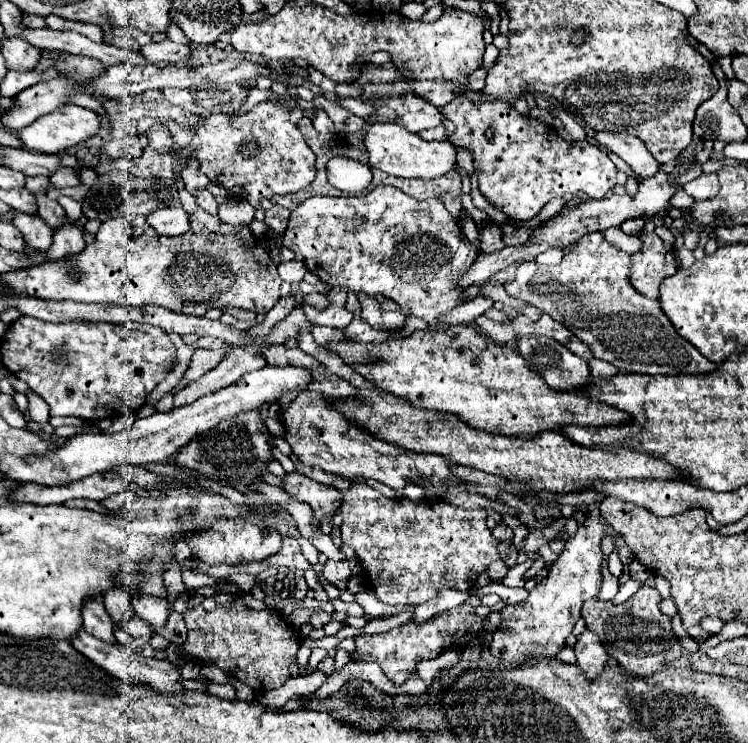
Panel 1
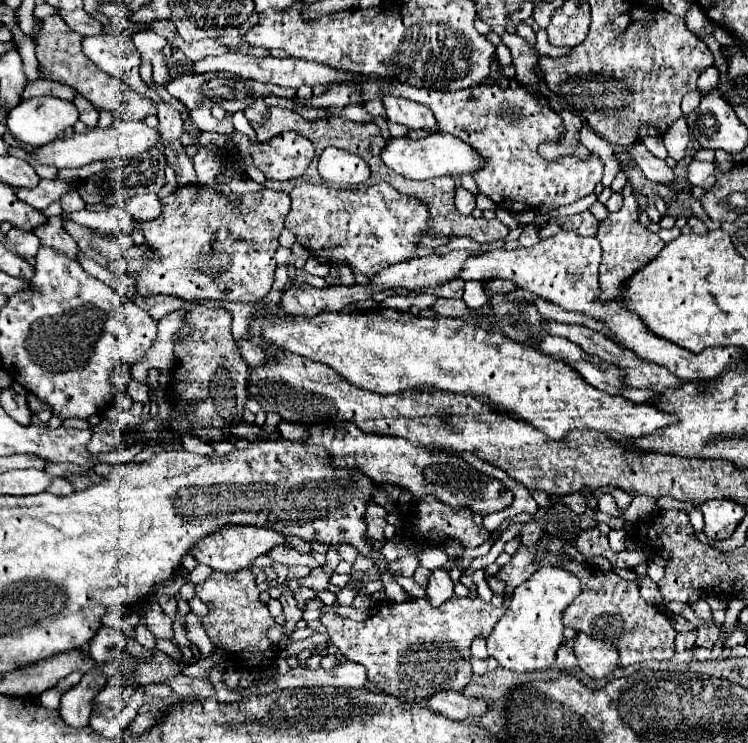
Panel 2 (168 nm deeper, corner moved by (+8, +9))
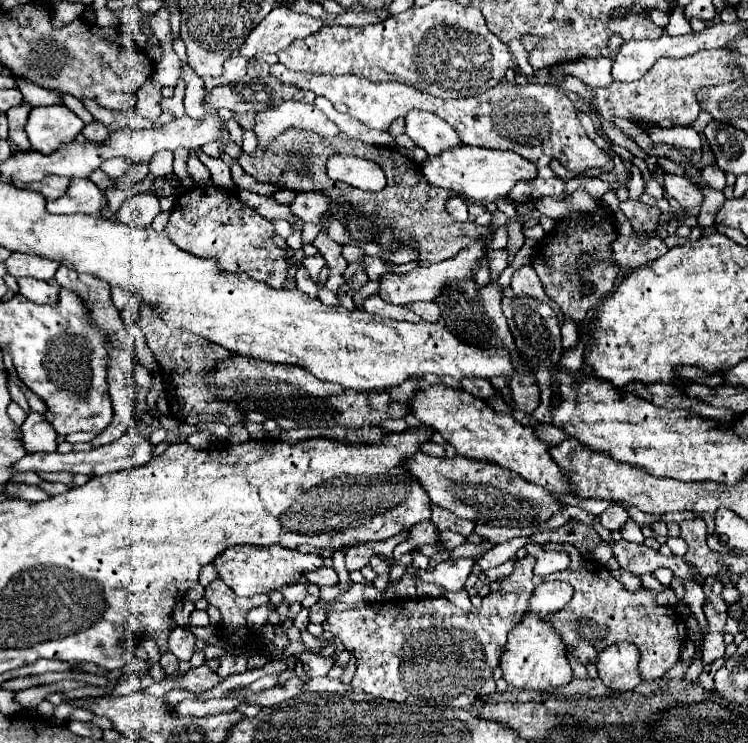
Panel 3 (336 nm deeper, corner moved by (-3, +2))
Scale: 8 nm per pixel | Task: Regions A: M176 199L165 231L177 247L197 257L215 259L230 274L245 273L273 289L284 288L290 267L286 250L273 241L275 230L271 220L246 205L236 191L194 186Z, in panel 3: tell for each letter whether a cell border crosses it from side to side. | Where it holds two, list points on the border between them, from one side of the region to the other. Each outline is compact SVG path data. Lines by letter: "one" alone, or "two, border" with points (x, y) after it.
A: one

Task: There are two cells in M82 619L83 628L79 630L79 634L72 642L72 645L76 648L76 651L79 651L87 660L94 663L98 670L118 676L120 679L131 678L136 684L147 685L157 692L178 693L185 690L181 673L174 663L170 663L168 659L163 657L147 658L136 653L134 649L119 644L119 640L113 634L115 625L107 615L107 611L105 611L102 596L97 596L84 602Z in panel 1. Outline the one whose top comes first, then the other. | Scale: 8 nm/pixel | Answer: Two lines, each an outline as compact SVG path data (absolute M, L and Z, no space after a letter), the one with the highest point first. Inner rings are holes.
M97 596L84 602L82 619L83 628L90 635L93 635L93 638L105 642L108 646L119 644L119 640L113 634L115 625L107 615L107 611L105 611L102 596Z
M85 628L79 630L79 634L72 642L72 645L76 648L76 651L82 653L91 663L94 663L94 666L98 667L98 670L118 676L120 679L131 678L136 684L147 685L162 693L178 693L185 690L180 671L178 671L174 663L170 663L166 658L147 658L136 653L134 649L127 648L121 644L108 646L105 642L93 638L93 635L85 631Z

